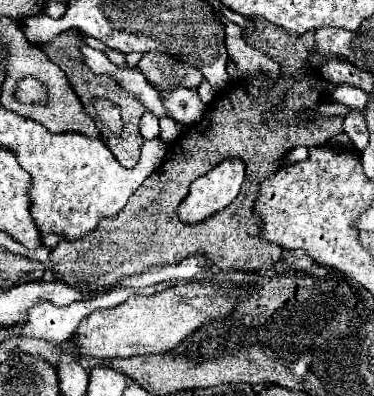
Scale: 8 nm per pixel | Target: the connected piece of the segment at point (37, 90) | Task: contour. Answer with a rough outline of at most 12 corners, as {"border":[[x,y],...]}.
{"border":[[22,79],[16,97],[22,103],[44,103],[46,89],[38,79]]}

